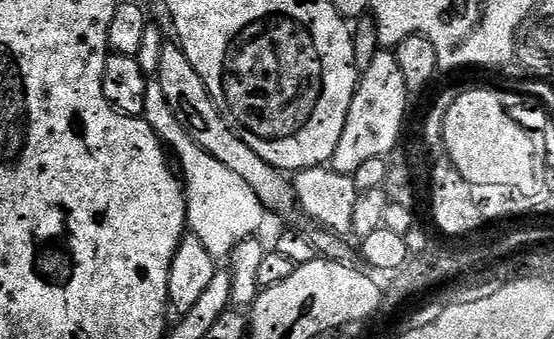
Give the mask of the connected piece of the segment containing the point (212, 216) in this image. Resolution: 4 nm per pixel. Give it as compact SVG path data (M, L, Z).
M152 82L148 85L143 119L147 120L148 125L160 135L161 141L171 149L174 156L174 151L176 151L176 156L180 159L181 169L179 168L179 171L182 173L184 197L188 199L188 228L191 235L199 237L202 244L206 246L206 250L210 250L212 256L217 258L231 257L232 251L243 240L253 239L259 233L256 231L264 224L266 213L262 202L258 202L258 194L254 194L254 190L250 190L250 186L246 186L246 182L242 182L242 178L238 178L238 174L232 173L227 166L222 166L222 162L218 162L218 158L206 154L206 150L202 150L202 146L198 146L192 141L188 129L178 122L178 118L170 110L170 102L166 102L166 94L162 92L162 86L158 82Z

